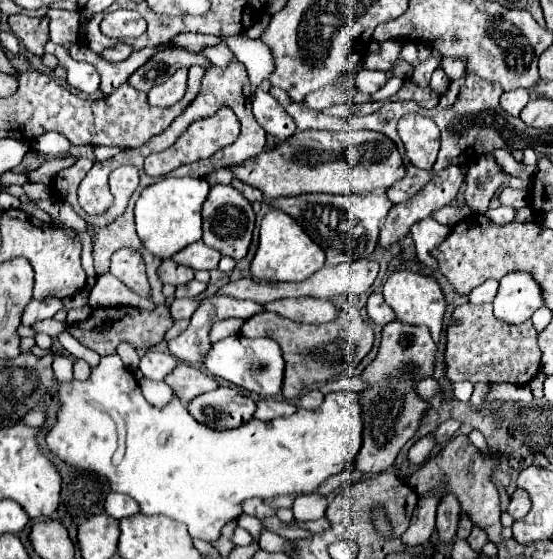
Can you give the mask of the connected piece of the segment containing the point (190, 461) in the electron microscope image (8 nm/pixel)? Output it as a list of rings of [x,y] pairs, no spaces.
[[[107,356],[93,368],[87,382],[73,380],[71,384],[59,384],[61,408],[57,424],[47,434],[47,446],[63,462],[105,476],[111,490],[135,498],[143,514],[163,514],[179,520],[187,524],[193,538],[215,542],[221,536],[221,528],[241,514],[243,500],[253,496],[313,494],[321,482],[341,472],[347,462],[353,462],[363,442],[363,408],[359,400],[361,392],[331,392],[317,410],[297,410],[293,416],[275,418],[273,422],[253,418],[247,426],[217,432],[195,422],[179,398],[173,398],[163,408],[149,404],[121,358]]]

